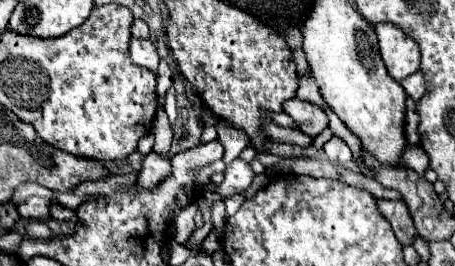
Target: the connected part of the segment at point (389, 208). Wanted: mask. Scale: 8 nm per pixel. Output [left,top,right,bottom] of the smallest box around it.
[376,200,416,244]

